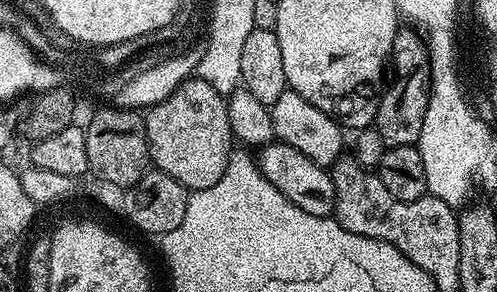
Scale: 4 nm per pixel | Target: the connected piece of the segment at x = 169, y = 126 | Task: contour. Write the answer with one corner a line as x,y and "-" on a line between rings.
191,76
183,81
178,88
152,106
143,114
144,130
148,136
148,155
151,164
157,170
182,183
189,191
214,187
218,179
228,166
228,156
234,152
234,138
232,135
232,118
228,111
228,103
225,94
214,91
210,83
206,83
201,77

